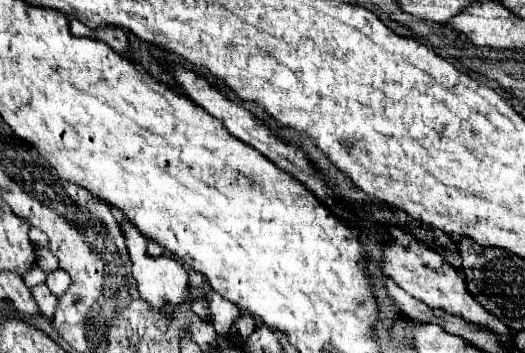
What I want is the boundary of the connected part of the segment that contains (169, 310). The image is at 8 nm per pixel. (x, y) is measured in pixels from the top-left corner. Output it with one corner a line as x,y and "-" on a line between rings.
123,223
123,237
133,261
133,279
137,283
137,291
141,295
143,301
147,301
149,307
153,307
155,311
163,313
169,321
173,317
173,313
183,305
183,303
191,303
191,285
189,285
189,275
185,271
185,267
179,261
173,261
171,257
151,257
147,253
147,239
129,223

